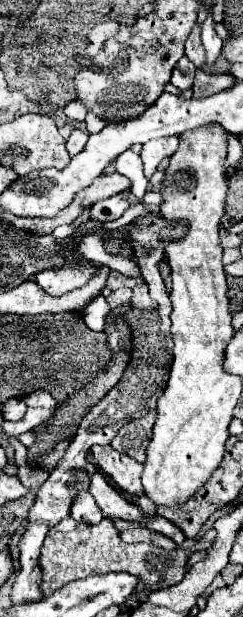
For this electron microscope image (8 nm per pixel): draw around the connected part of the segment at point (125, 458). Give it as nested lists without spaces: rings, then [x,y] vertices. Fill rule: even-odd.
[[[94,445],[91,453],[96,458],[98,468],[112,478],[112,482],[132,494],[132,496],[142,496],[144,488],[140,484],[140,474],[142,474],[142,464],[130,458],[128,454],[116,452],[111,445]]]

